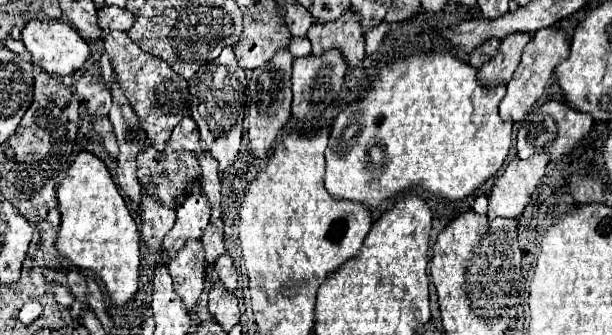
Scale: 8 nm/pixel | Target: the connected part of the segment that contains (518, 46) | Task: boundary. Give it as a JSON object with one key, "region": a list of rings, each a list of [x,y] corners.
{"region":[[[508,35],[508,37],[504,37],[498,53],[488,63],[484,63],[482,69],[478,71],[480,85],[488,87],[488,89],[498,87],[500,83],[506,85],[512,79],[528,41],[530,41],[530,35]]]}

